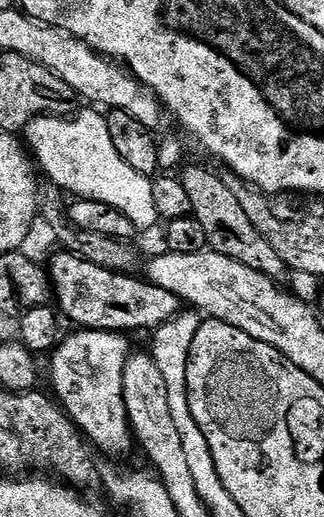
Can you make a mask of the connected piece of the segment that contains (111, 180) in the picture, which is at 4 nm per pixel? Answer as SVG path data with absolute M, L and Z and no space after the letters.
M81 108L75 115L36 117L22 130L23 140L39 172L43 176L45 173L55 188L65 194L73 193L73 198L98 199L98 203L106 203L122 211L122 215L126 215L126 219L130 219L137 230L154 228L161 218L158 207L154 207L151 180L139 174L118 155L107 131L107 116L95 108L84 108L88 109Z

